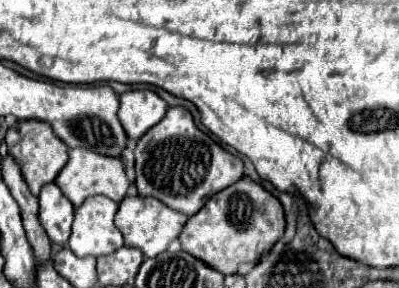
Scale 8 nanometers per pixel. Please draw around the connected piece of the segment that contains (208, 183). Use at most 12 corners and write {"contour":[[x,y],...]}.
{"contour":[[168,108],[138,140],[138,194],[186,216],[242,160]]}

